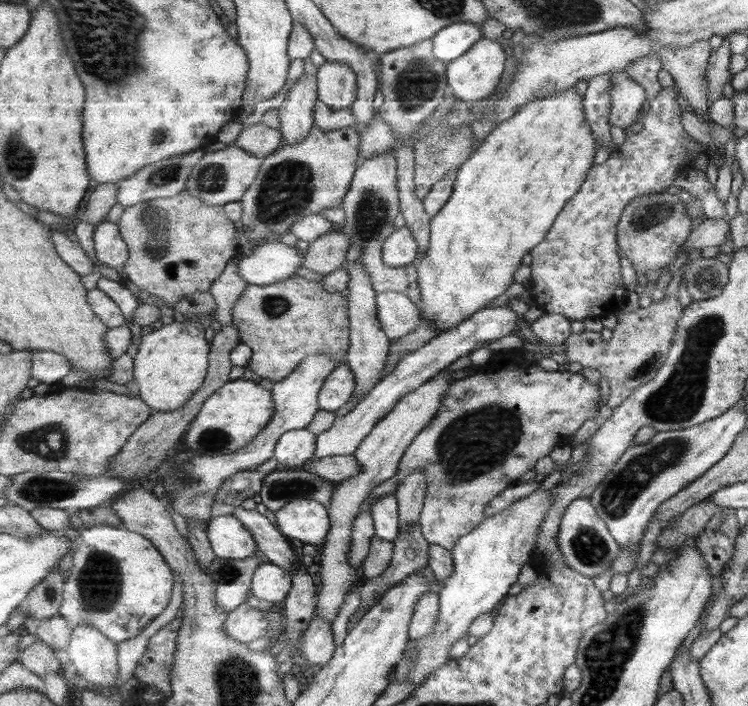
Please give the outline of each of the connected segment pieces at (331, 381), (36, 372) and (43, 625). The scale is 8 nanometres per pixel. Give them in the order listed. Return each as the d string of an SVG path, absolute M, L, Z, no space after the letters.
M346 362L330 374L321 393L321 408L335 413L344 408L356 394L358 388L356 373Z
M36 350L32 361L34 361L32 370L34 378L49 385L61 382L62 378L66 378L72 370L74 371L74 363L58 351Z
M29 613L26 614L24 624L31 634L36 634L58 650L68 650L68 646L72 642L74 628L62 614L48 618L48 620L38 620L34 614Z

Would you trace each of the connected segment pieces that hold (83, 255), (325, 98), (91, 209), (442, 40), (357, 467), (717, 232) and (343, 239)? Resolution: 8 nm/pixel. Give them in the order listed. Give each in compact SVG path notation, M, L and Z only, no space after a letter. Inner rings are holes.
M56 231L52 234L58 252L81 276L90 276L96 272L96 259L93 259L80 241L73 242L66 234Z
M330 62L319 68L321 100L334 109L351 108L358 101L358 73L349 64Z
M99 184L92 194L87 205L87 210L81 216L81 222L88 222L98 226L104 223L108 214L112 212L112 206L116 206L119 201L119 184Z
M462 22L446 27L433 38L435 56L438 61L449 65L464 56L482 38L484 38L482 29L474 22Z
M354 455L316 459L306 464L306 471L318 474L328 481L347 481L365 472L365 467Z
M704 219L699 225L691 230L687 242L682 244L680 254L693 252L696 248L707 246L720 246L728 241L731 236L730 225L726 219ZM690 248L690 250L689 250Z
M337 230L322 235L309 245L304 265L318 274L329 275L344 268L352 246L352 237Z

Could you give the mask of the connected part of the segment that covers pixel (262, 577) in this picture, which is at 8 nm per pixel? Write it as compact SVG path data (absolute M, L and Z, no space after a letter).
M273 562L263 563L253 581L252 594L273 603L284 603L294 584L293 573Z

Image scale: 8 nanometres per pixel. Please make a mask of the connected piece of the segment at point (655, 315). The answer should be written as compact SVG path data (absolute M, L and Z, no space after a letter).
M666 294L646 308L640 307L635 312L621 311L612 337L606 342L602 340L599 327L595 324L591 324L582 333L571 332L563 343L566 345L563 352L567 362L580 362L582 368L596 368L607 379L610 399L606 400L606 405L614 410L630 397L640 383L648 382L658 373L668 356L674 338L674 327L682 317L682 311L684 308L678 296Z

